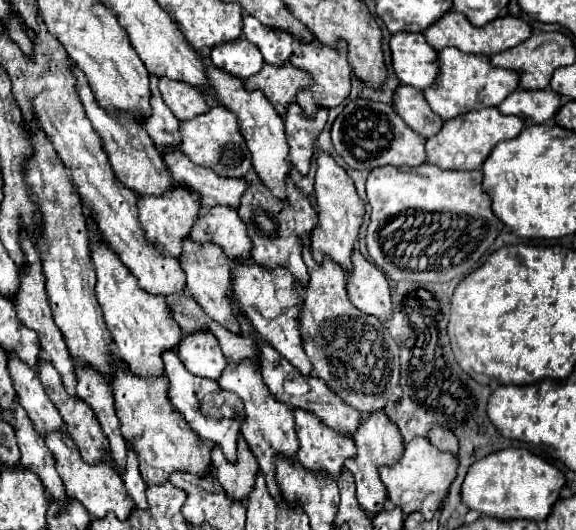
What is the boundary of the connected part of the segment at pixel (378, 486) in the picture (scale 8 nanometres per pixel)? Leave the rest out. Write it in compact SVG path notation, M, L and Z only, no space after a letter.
M381 410L381 412L373 412L373 414L361 418L361 426L357 426L357 432L353 434L353 440L357 444L357 456L345 460L345 468L349 468L353 472L359 506L367 514L375 514L377 510L383 508L383 504L387 500L387 490L385 490L385 486L383 486L383 482L379 478L377 468L383 466L383 464L395 464L401 458L401 454L403 454L403 438L399 434L397 424L391 422L389 416Z

